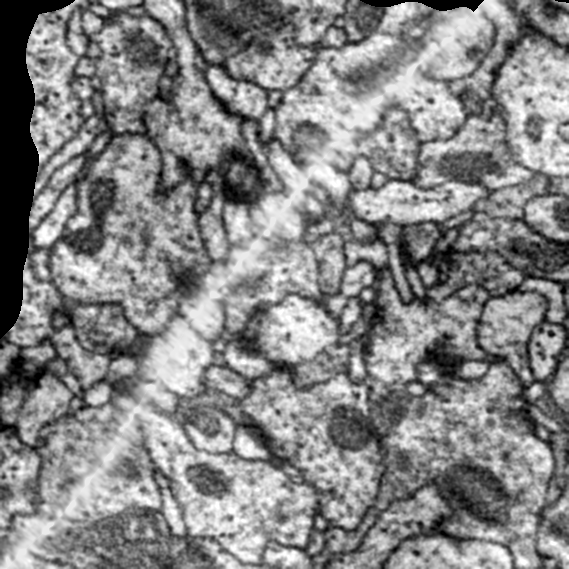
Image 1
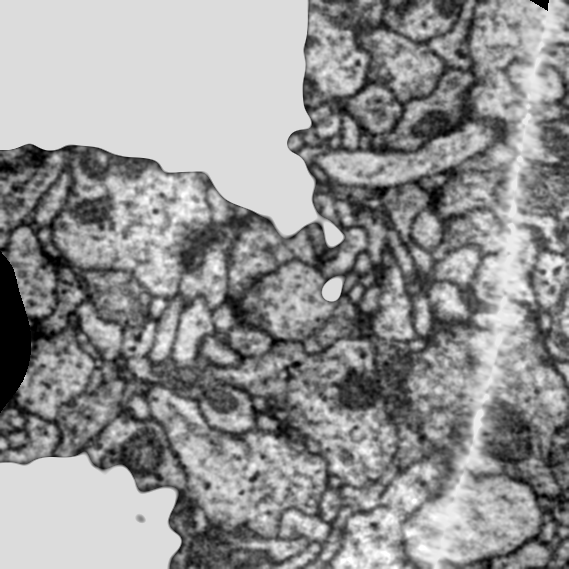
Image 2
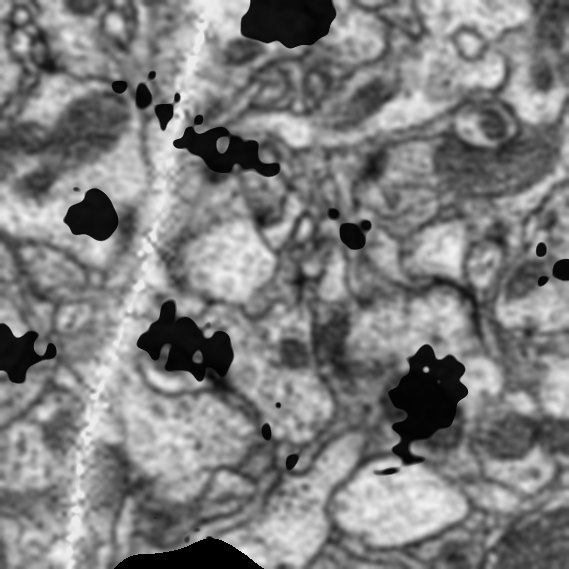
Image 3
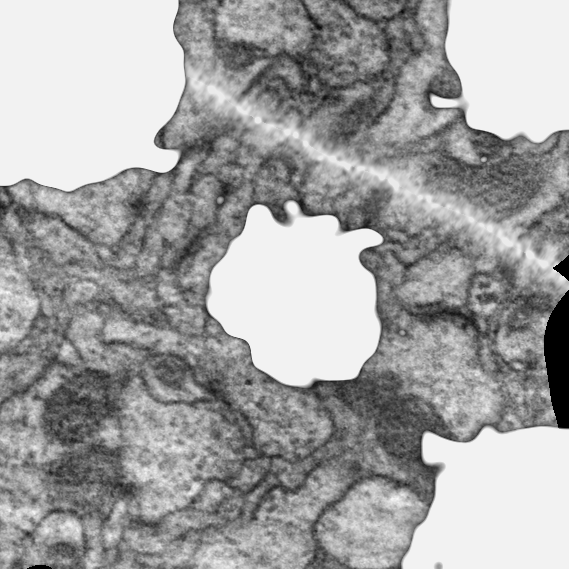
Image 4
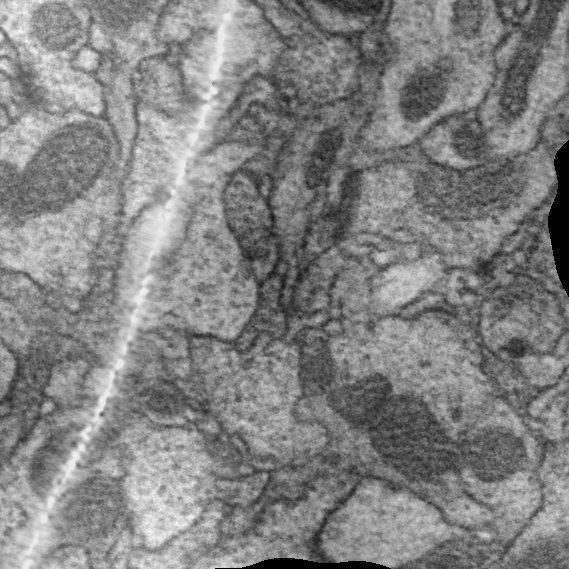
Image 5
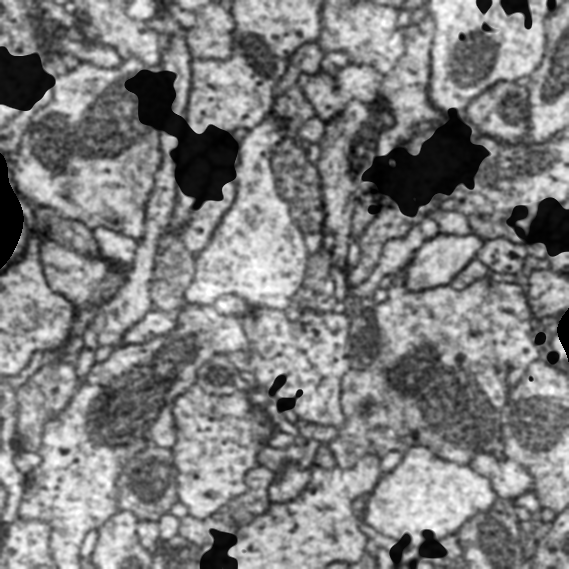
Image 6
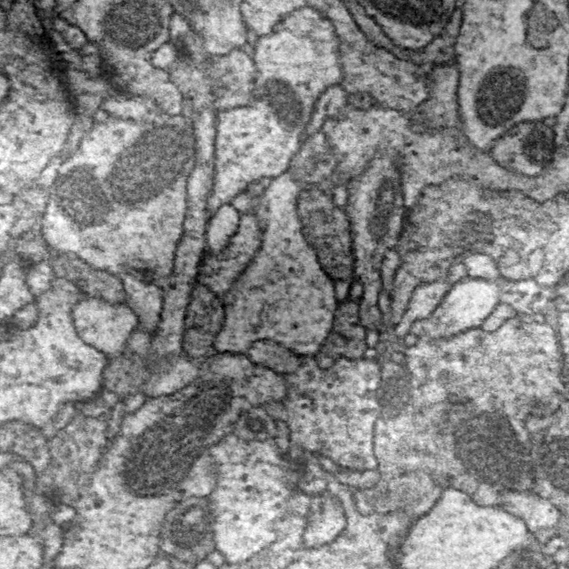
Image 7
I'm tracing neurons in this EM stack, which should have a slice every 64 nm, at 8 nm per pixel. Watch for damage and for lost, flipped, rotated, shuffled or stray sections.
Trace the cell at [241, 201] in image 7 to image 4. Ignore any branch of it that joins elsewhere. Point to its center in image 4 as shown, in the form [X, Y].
[233, 176]

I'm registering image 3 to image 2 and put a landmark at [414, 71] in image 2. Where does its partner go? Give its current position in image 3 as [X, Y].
[363, 35]

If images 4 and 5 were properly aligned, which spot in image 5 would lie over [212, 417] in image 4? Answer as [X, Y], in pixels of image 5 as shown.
[206, 437]

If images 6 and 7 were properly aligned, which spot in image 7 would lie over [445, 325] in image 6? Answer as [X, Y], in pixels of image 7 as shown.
[476, 367]

